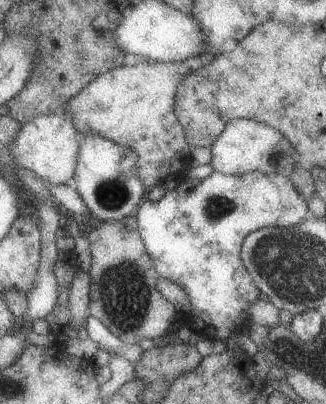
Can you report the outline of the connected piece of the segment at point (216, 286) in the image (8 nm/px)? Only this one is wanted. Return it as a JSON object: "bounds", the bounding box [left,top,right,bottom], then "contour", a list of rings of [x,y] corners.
{"bounds":[133,171,310,341],"contour":[[[212,171],[203,179],[181,176],[173,190],[165,191],[158,201],[146,200],[133,214],[134,227],[153,262],[155,272],[165,281],[178,284],[190,302],[190,327],[200,338],[225,341],[231,334],[247,332],[252,325],[247,308],[259,300],[259,290],[249,278],[240,259],[240,246],[250,233],[263,227],[285,227],[301,224],[310,216],[307,203],[293,188],[290,179],[280,174],[248,172],[242,175]]]}

